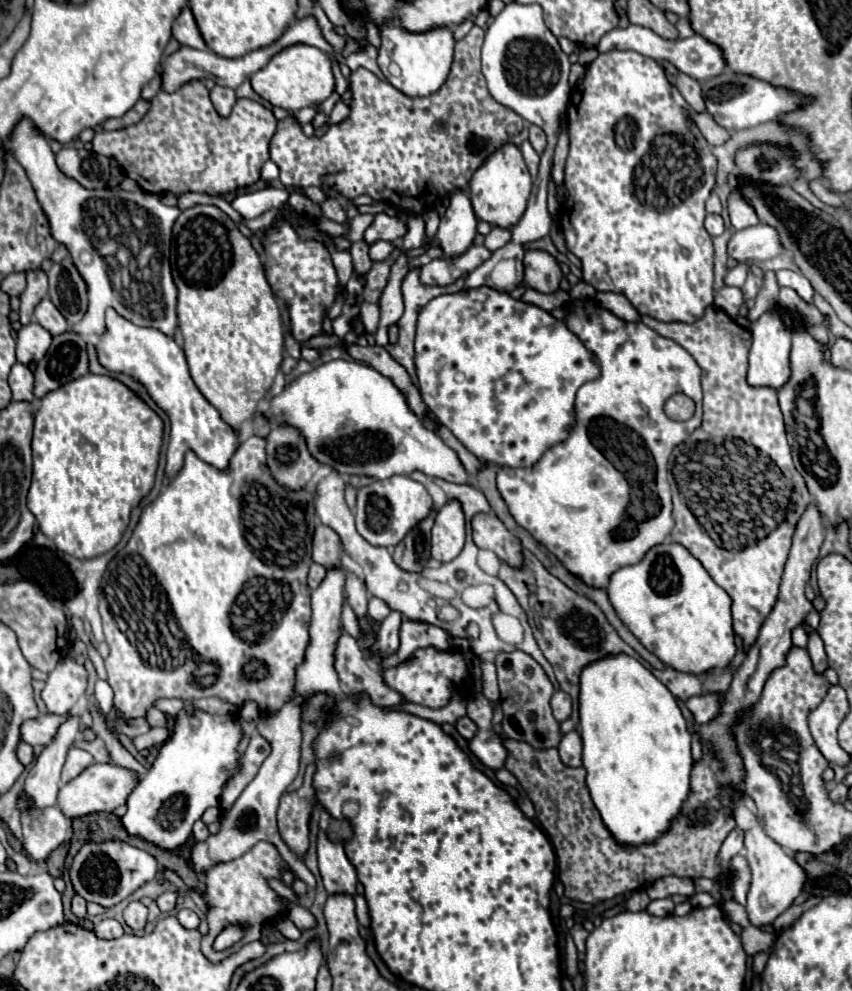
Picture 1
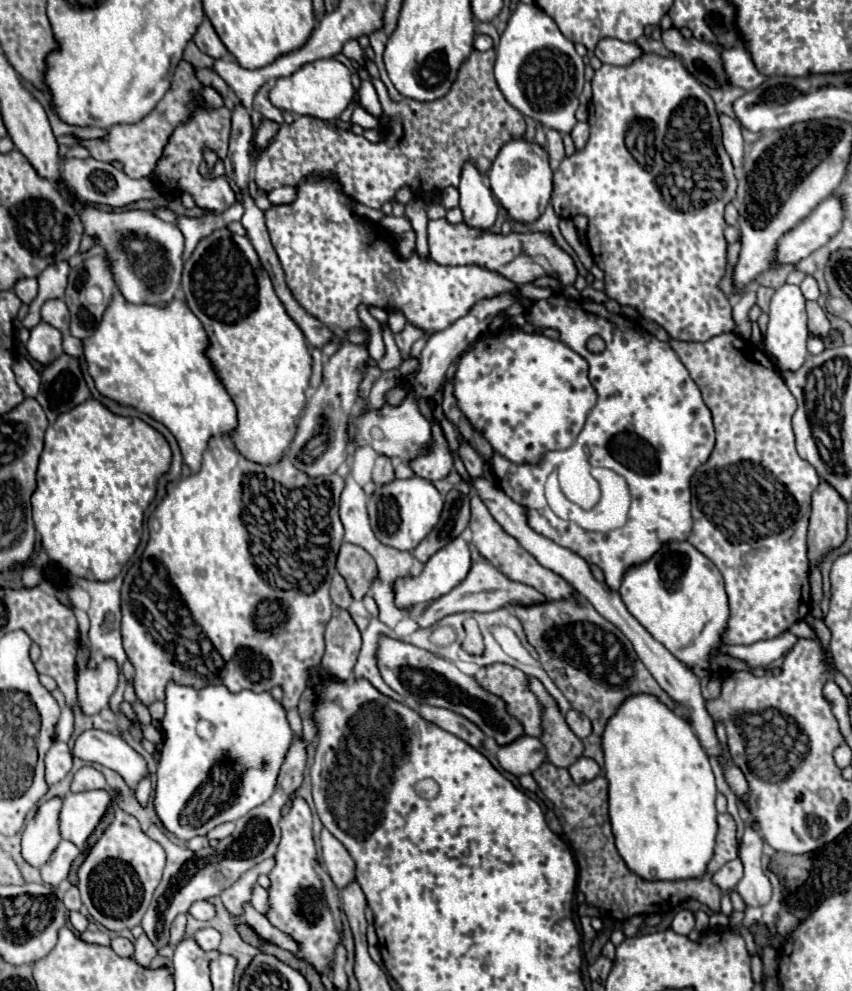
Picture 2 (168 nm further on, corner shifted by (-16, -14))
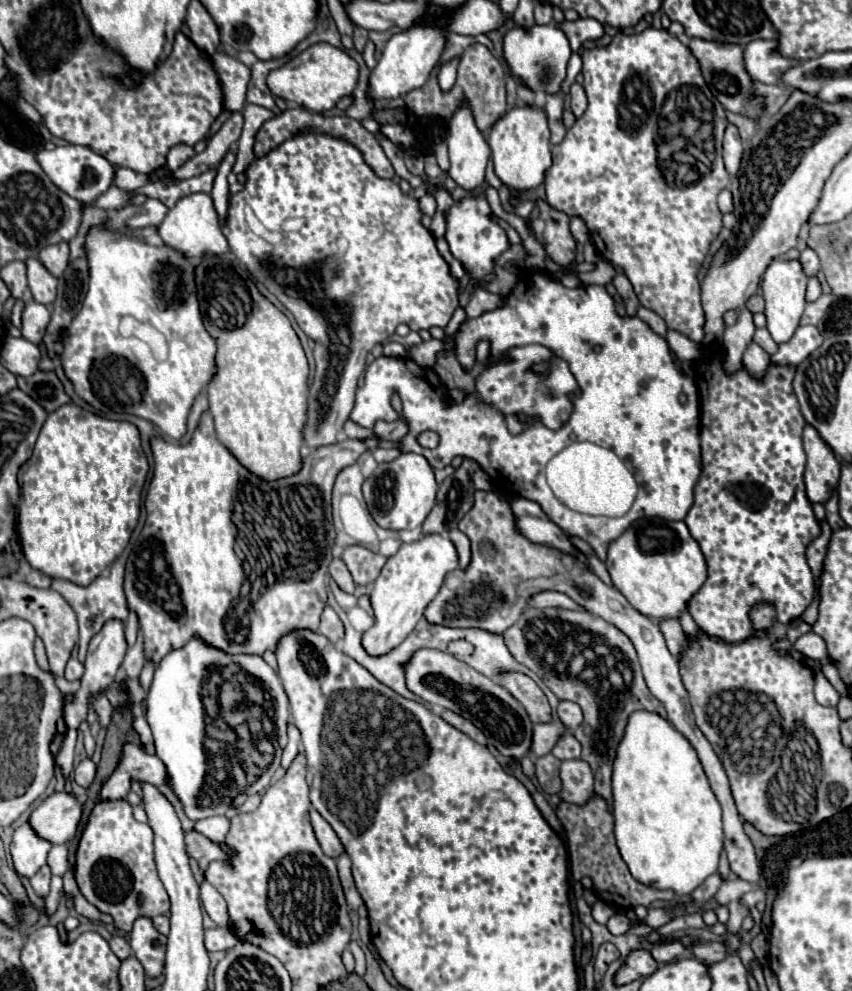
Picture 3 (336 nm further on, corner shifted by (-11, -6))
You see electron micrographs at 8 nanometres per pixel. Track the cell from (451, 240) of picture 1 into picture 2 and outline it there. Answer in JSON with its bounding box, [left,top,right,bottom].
[458,164,498,232]

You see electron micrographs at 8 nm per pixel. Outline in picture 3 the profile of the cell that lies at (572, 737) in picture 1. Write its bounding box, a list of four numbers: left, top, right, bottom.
[559,760,593,806]

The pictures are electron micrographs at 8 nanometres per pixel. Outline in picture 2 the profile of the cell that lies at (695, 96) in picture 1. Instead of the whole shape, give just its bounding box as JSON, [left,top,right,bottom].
[718,114,744,166]

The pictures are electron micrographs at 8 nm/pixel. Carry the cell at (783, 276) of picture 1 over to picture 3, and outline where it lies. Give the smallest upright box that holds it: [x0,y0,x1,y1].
[801,248,819,276]

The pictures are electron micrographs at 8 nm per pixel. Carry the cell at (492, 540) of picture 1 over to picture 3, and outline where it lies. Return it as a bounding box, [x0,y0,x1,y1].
[425,492,761,884]

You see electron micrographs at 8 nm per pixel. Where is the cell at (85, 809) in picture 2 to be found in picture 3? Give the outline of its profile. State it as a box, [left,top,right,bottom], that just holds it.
[29,792,81,844]

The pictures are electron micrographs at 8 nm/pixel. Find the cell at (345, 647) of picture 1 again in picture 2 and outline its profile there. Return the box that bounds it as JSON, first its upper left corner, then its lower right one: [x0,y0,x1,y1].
[418,704,484,748]

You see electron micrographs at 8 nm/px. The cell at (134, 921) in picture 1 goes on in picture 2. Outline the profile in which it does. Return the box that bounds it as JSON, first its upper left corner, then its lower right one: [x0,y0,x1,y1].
[134,934,158,966]

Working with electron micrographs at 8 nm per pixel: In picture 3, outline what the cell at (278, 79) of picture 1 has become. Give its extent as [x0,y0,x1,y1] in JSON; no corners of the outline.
[267,42,359,112]

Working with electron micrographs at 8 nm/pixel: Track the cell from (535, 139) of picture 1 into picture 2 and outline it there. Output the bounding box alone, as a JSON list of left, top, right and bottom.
[546,130,564,164]

